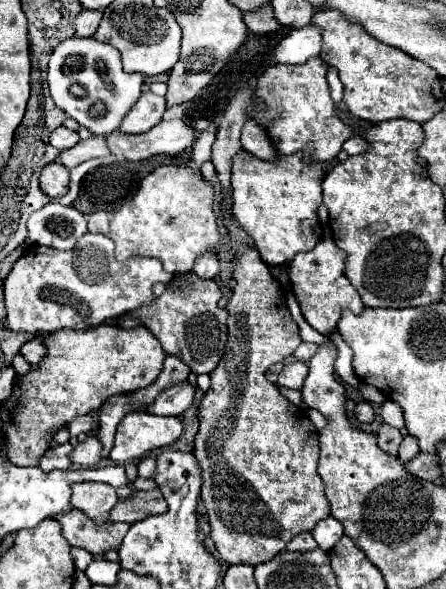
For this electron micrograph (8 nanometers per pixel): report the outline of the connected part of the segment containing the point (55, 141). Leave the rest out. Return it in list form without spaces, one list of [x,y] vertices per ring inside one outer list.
[[[65,126],[57,128],[57,130],[49,136],[49,144],[51,144],[51,146],[55,146],[57,150],[73,148],[77,142],[79,142],[79,134],[77,134],[77,132],[73,132],[73,130],[67,130]]]

